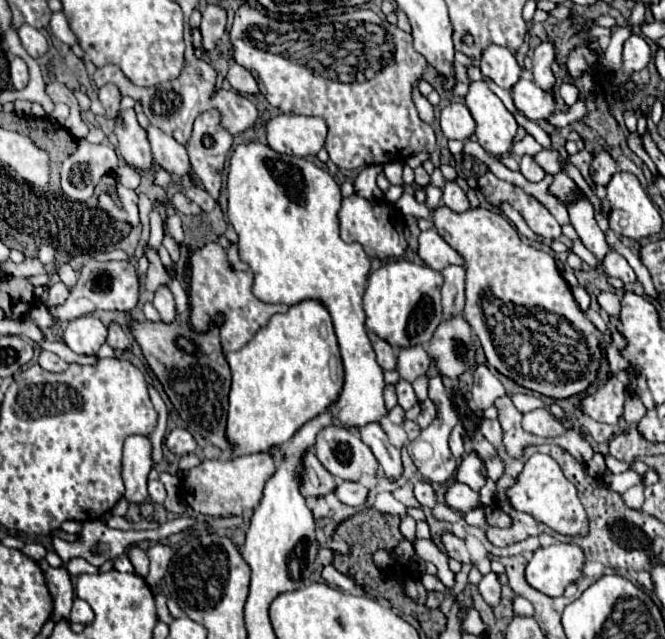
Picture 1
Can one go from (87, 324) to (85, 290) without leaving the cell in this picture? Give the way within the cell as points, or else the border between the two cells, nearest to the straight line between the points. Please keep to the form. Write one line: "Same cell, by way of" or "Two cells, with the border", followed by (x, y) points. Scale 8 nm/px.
Two cells, with the border (67, 322), (73, 321), (74, 319), (81, 317), (82, 315), (93, 313), (98, 314)

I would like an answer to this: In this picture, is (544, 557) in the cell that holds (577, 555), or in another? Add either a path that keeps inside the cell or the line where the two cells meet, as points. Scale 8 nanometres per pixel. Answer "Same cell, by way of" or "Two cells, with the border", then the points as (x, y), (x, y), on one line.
Same cell, by way of (561, 555)

